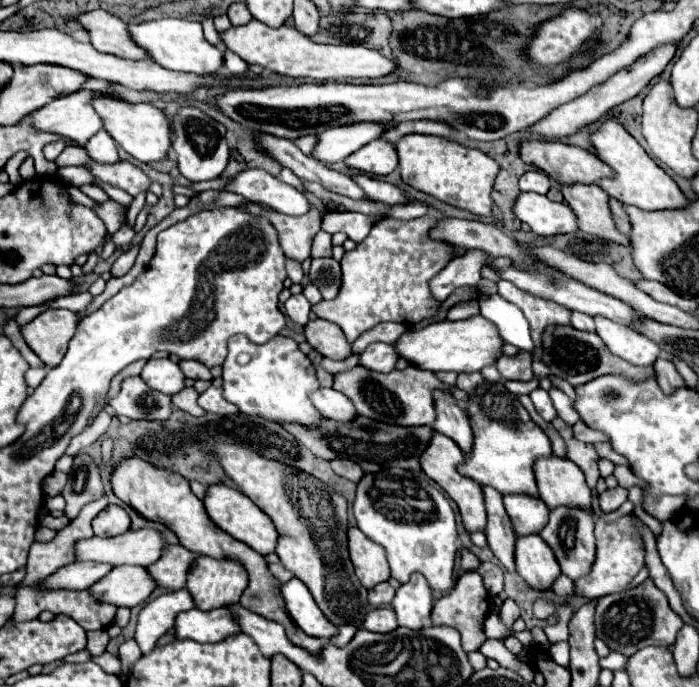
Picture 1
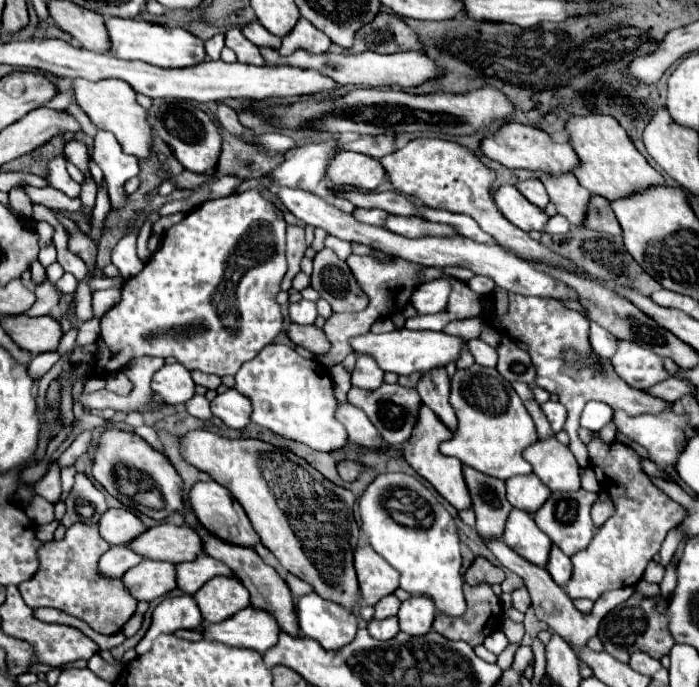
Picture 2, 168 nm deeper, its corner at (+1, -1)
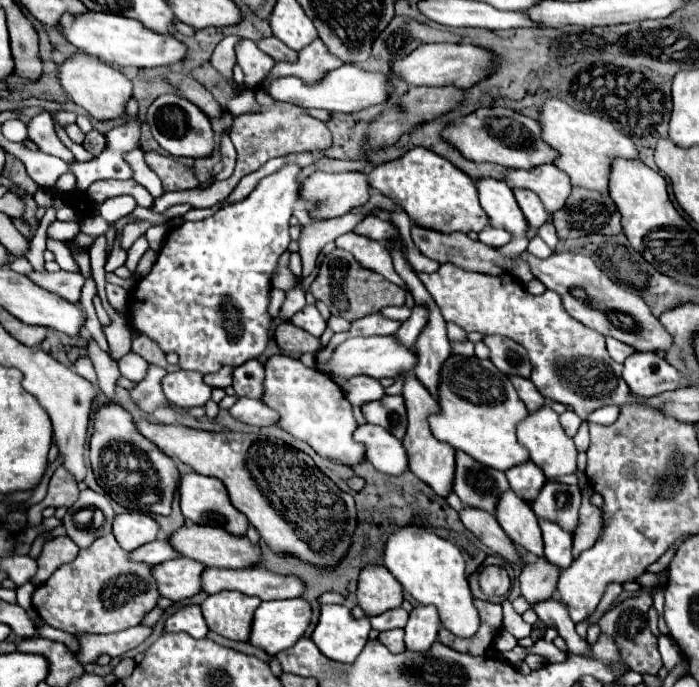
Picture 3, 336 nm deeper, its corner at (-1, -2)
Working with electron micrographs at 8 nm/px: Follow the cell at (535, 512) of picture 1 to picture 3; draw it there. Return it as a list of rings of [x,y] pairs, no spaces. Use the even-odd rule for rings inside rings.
[[[531,460],[519,466],[513,466],[513,470],[505,472],[511,490],[525,502],[533,502],[533,498],[537,498],[537,494],[541,492],[541,486],[545,486],[547,478],[541,472],[541,468],[537,468]]]

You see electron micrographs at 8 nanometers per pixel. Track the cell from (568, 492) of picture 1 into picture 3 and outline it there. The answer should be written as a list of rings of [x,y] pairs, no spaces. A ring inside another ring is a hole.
[[[541,408],[533,414],[529,414],[519,426],[517,426],[517,438],[521,440],[521,446],[527,448],[531,460],[535,462],[535,466],[539,466],[543,470],[543,474],[547,476],[547,480],[557,480],[563,476],[569,476],[577,470],[577,448],[573,444],[573,440],[563,432],[559,420],[559,416],[549,408]]]

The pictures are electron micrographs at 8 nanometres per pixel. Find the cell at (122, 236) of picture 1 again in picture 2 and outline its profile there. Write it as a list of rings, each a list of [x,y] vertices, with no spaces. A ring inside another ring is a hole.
[[[101,129],[95,135],[95,149],[91,153],[91,159],[103,171],[113,209],[123,207],[127,199],[123,185],[125,181],[129,181],[139,173],[139,159],[123,153],[121,145],[115,141],[115,135],[109,135],[107,131]]]

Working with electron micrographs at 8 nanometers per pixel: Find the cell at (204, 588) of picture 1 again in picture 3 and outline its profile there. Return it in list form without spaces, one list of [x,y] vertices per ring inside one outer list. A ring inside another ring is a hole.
[[[223,590],[207,596],[201,604],[201,610],[209,630],[229,640],[247,640],[253,612],[259,604],[259,598],[237,594],[233,590]]]

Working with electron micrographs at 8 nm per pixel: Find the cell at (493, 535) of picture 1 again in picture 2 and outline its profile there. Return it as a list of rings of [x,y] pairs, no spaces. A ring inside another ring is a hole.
[[[463,465],[463,477],[477,515],[477,533],[483,539],[501,537],[507,513],[511,511],[511,503],[505,499],[505,481],[469,465]]]

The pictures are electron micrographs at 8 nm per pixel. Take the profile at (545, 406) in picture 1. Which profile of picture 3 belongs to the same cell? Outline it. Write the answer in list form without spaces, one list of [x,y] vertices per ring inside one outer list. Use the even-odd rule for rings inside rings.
[[[565,410],[565,412],[559,416],[559,422],[561,422],[561,426],[563,426],[563,430],[565,430],[567,436],[575,436],[575,432],[577,432],[577,428],[579,428],[579,424],[581,424],[579,416],[577,416],[573,410]]]

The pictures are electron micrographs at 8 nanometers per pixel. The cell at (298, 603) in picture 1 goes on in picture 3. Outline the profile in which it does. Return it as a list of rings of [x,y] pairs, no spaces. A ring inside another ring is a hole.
[[[323,604],[311,640],[327,658],[351,664],[369,640],[369,630],[369,618],[353,618],[345,604]]]

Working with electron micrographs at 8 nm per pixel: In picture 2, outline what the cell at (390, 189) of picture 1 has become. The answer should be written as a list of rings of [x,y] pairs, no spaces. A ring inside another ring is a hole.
[[[419,207],[419,211],[429,219],[429,221],[435,221],[435,223],[445,223],[445,225],[451,225],[455,227],[455,231],[463,237],[471,237],[479,243],[495,243],[495,239],[481,231],[481,227],[467,215],[453,215],[453,213],[447,213],[447,211],[439,211],[439,209],[427,209],[427,207]]]

